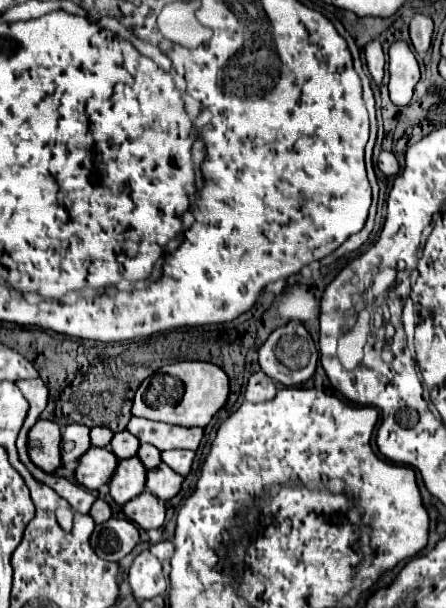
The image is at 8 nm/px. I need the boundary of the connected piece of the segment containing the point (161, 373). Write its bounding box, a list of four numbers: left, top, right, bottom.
[133,361,229,427]

